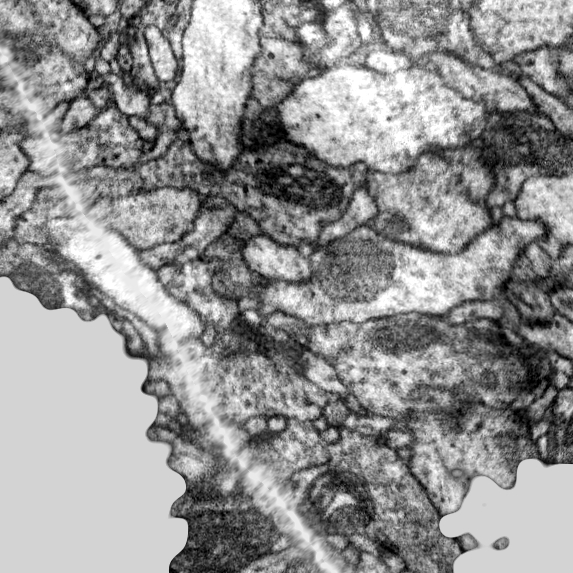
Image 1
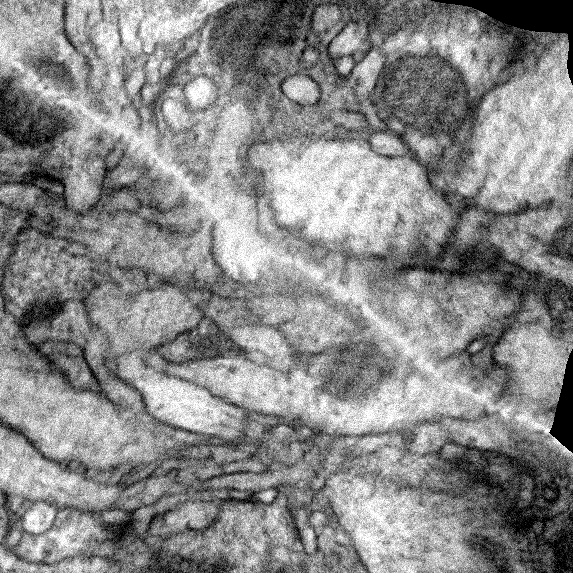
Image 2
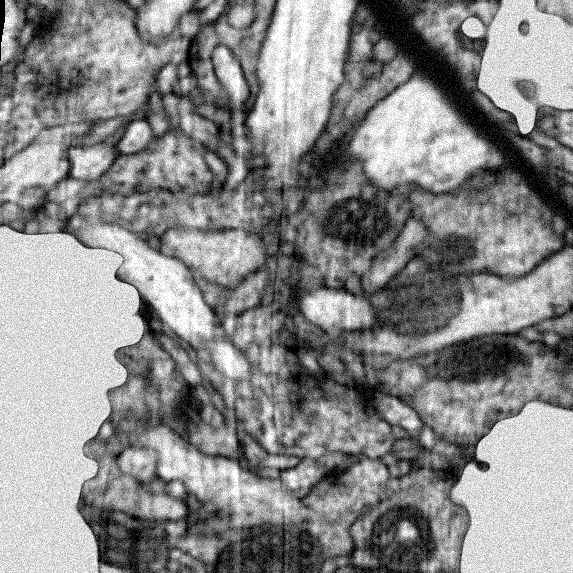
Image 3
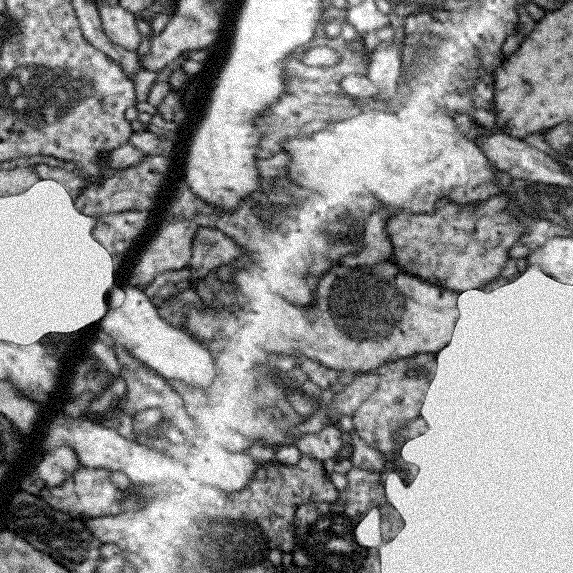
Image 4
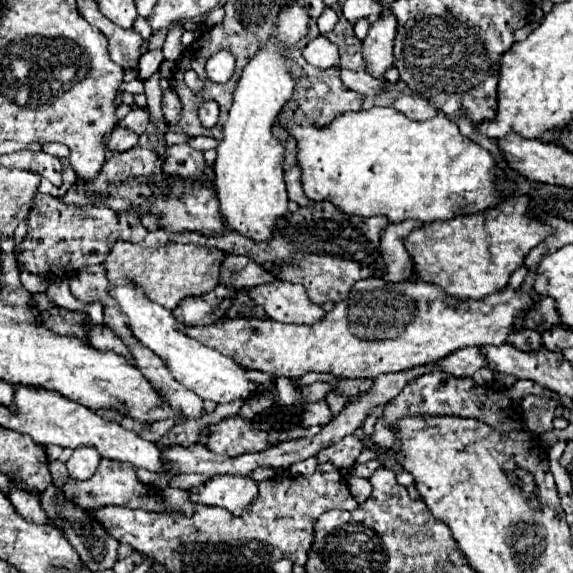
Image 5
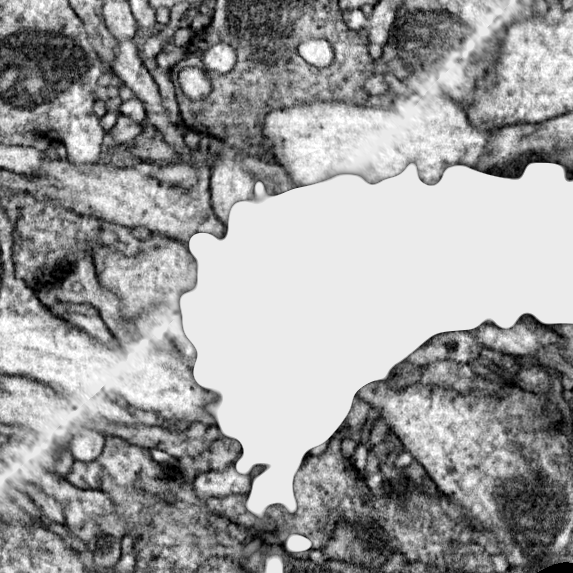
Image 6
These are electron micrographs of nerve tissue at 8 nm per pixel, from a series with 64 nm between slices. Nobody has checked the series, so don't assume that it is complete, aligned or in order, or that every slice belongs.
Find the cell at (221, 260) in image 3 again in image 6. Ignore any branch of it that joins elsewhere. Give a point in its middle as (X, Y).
(166, 272)

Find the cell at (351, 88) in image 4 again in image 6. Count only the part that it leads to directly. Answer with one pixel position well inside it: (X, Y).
(376, 86)

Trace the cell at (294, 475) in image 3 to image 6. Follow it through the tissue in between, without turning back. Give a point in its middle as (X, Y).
(237, 481)

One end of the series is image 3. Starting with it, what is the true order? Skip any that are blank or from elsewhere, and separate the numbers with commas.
3, 1, 4, 5, 2, 6

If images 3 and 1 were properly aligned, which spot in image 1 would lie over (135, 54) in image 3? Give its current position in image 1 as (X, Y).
(76, 32)

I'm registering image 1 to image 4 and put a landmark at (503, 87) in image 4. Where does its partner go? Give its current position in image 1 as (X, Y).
(477, 20)

